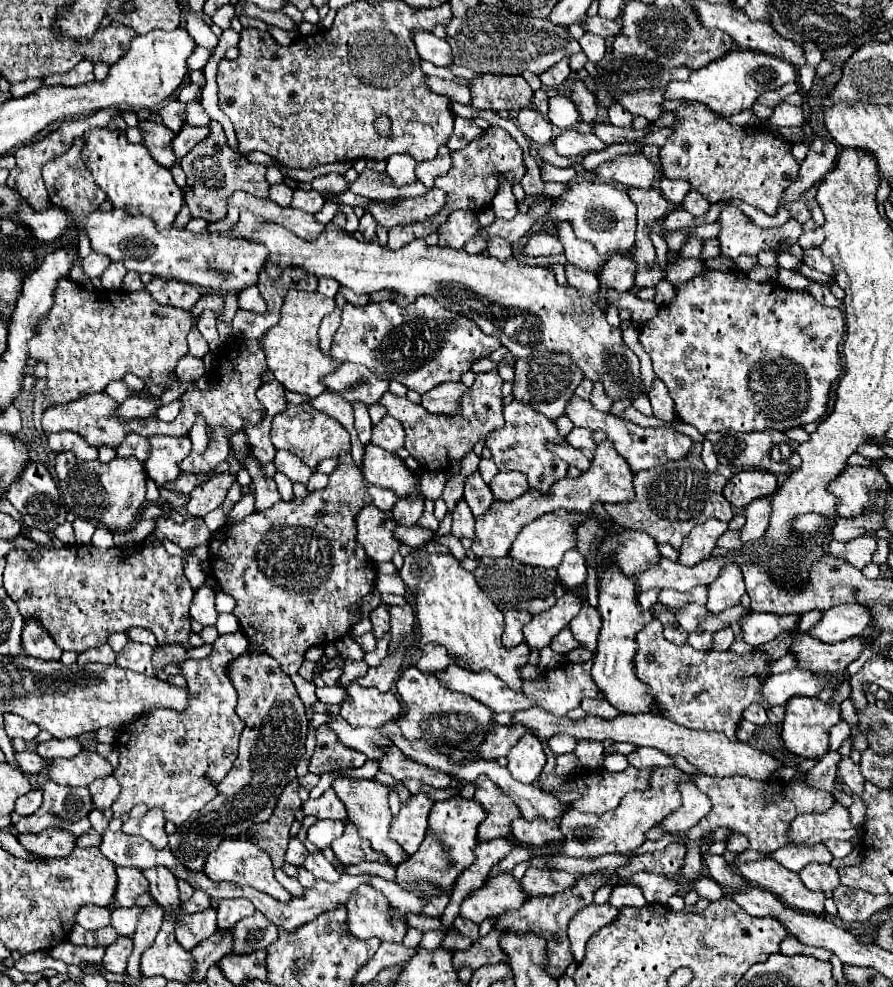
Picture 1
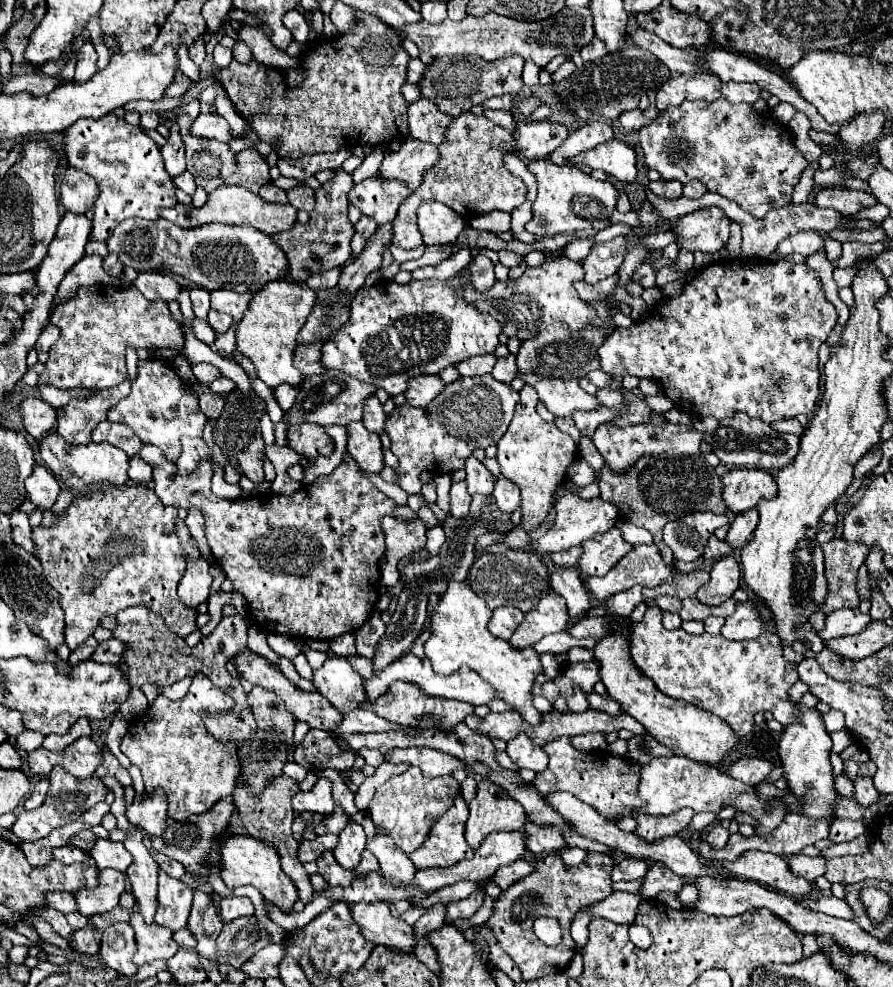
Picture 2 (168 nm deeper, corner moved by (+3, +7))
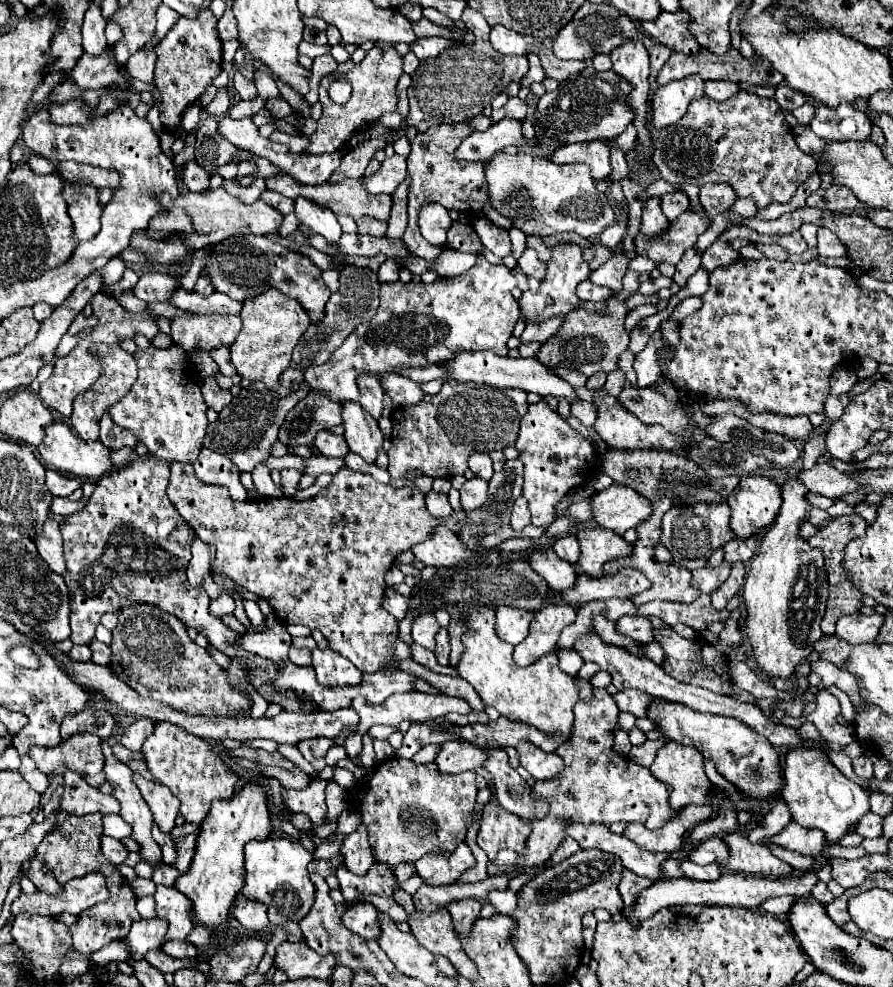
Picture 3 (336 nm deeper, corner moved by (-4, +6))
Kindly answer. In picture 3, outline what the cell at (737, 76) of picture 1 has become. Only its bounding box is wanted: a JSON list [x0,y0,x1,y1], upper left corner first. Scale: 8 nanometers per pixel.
[652,74,704,128]

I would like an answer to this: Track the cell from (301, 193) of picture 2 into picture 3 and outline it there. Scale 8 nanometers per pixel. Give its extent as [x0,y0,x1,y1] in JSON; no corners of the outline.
[294,196,342,244]

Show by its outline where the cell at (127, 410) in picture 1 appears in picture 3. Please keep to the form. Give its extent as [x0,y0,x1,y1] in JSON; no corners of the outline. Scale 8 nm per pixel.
[68,344,138,440]

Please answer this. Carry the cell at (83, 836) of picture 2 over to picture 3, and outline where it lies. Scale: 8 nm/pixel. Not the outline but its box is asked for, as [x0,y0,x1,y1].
[100,836,128,864]

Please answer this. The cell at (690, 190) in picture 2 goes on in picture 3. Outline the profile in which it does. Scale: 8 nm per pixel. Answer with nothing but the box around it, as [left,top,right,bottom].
[700,184,736,221]

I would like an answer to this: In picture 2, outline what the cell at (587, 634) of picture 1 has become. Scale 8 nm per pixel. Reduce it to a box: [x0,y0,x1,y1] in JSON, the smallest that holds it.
[551,567,591,617]

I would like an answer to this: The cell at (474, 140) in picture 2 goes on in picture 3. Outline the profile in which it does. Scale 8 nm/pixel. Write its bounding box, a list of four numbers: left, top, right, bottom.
[404,118,492,260]

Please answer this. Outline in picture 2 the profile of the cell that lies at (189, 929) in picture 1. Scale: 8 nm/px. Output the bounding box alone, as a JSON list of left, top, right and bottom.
[173,929,195,947]

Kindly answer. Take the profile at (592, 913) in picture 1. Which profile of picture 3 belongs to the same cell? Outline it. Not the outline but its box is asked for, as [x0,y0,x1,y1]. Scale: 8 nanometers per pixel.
[622,872,818,920]

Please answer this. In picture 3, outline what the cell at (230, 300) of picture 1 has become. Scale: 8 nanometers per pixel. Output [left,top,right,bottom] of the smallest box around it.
[172,314,240,352]

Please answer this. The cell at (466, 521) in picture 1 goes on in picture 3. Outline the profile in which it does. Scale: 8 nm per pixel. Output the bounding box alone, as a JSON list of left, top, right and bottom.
[460,478,488,510]

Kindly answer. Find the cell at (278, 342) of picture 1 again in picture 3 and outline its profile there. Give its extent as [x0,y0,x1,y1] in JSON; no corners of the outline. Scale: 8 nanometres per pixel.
[230,288,310,390]

